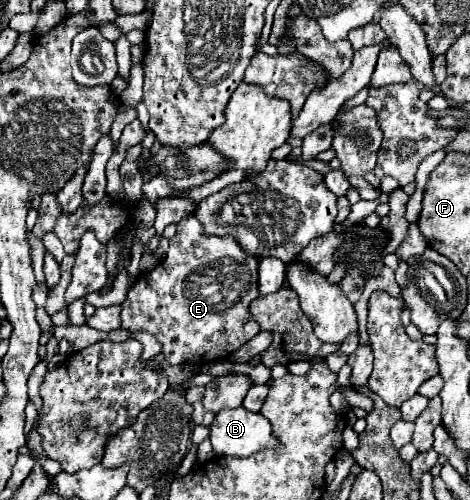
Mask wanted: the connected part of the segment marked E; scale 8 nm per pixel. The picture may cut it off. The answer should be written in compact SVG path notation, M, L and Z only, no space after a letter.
M188 215L170 239L168 255L128 289L122 303L122 329L152 333L170 365L226 359L260 331L248 313L248 305L258 297L256 265L258 259L248 257L234 237L204 237L200 221Z

